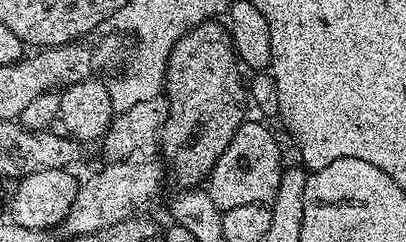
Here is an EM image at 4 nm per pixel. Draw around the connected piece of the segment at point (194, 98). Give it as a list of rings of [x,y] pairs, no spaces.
[[[218,21],[198,23],[185,31],[170,50],[166,66],[164,98],[168,105],[168,117],[164,121],[160,136],[160,148],[162,147],[160,159],[169,178],[174,178],[179,183],[177,186],[182,189],[197,188],[209,176],[220,153],[228,149],[228,141],[232,141],[232,133],[236,133],[236,129],[240,129],[240,125],[247,118],[248,87],[244,82],[244,75],[242,79],[243,68],[234,51],[229,30],[223,24],[221,27],[214,22]]]

